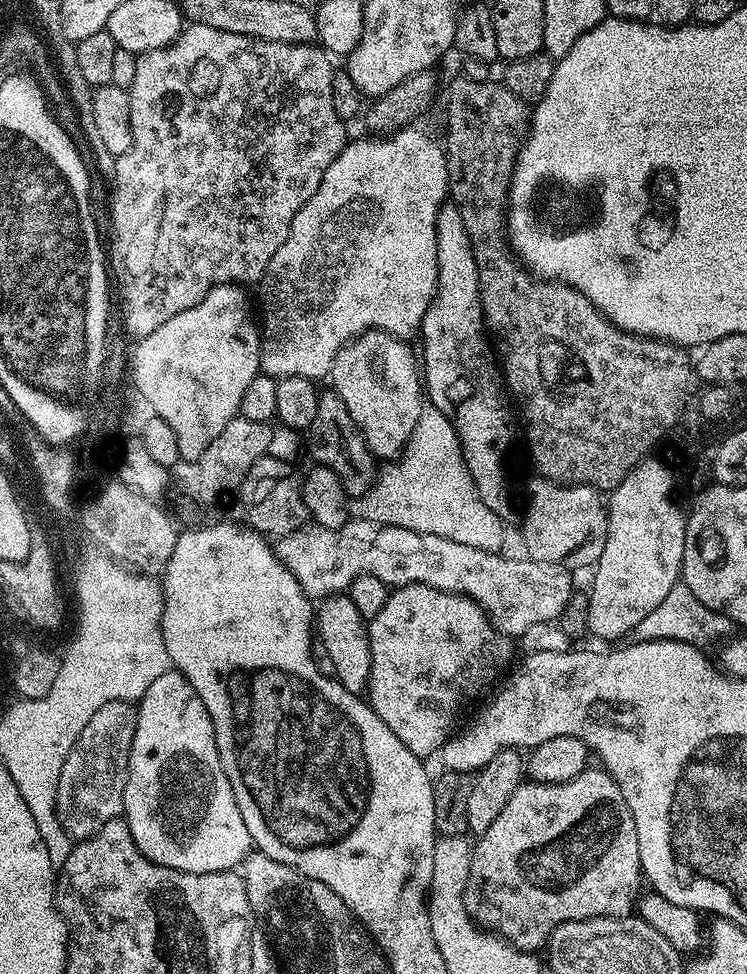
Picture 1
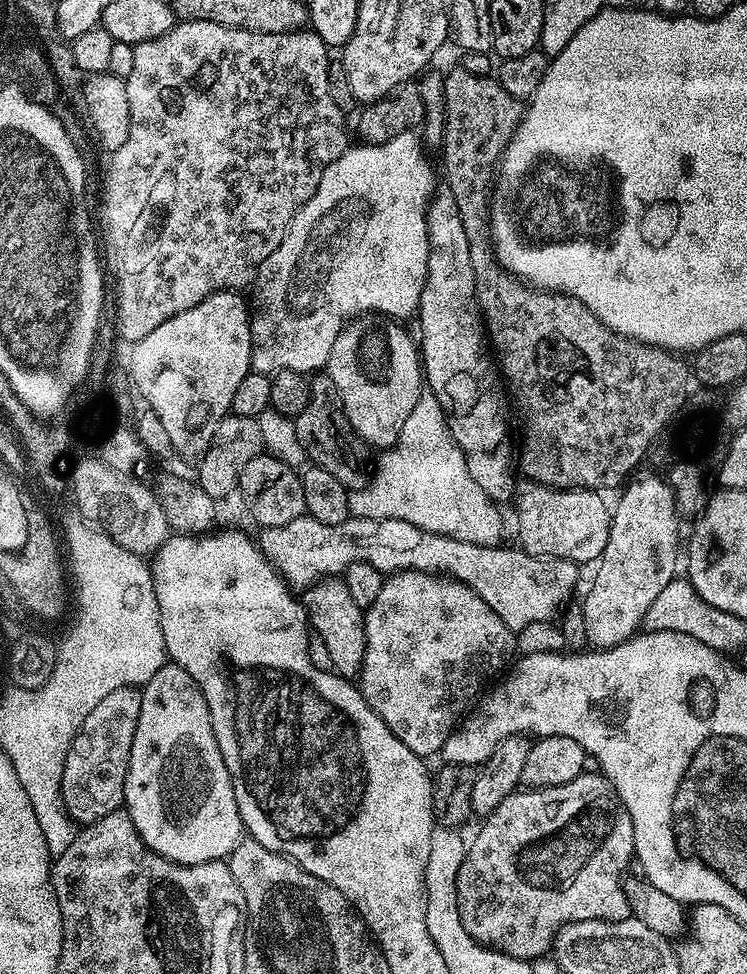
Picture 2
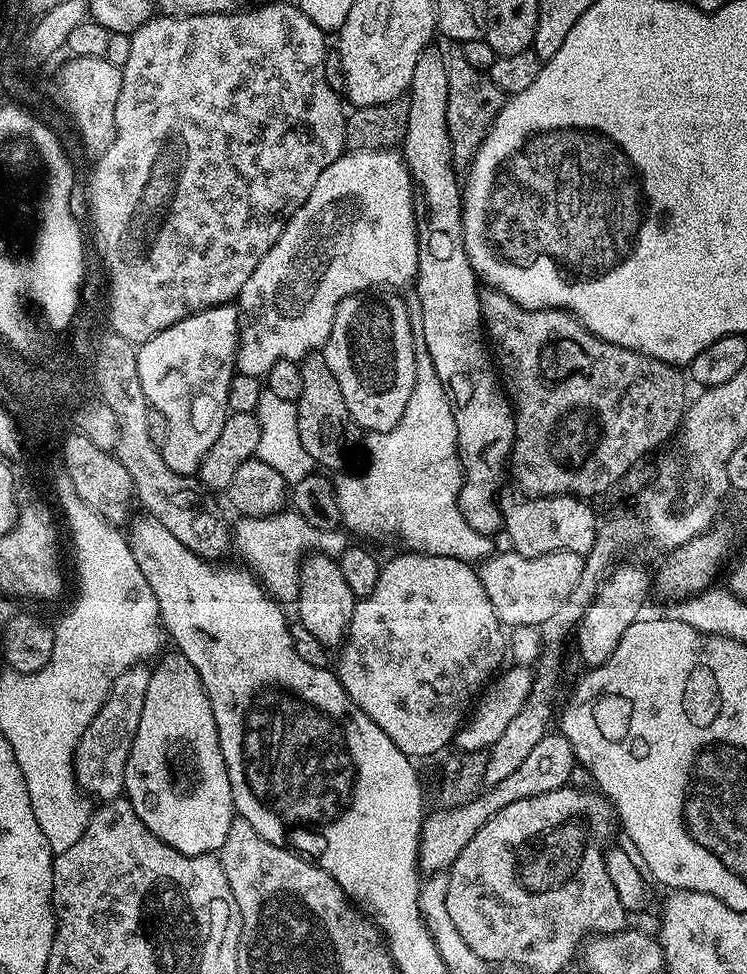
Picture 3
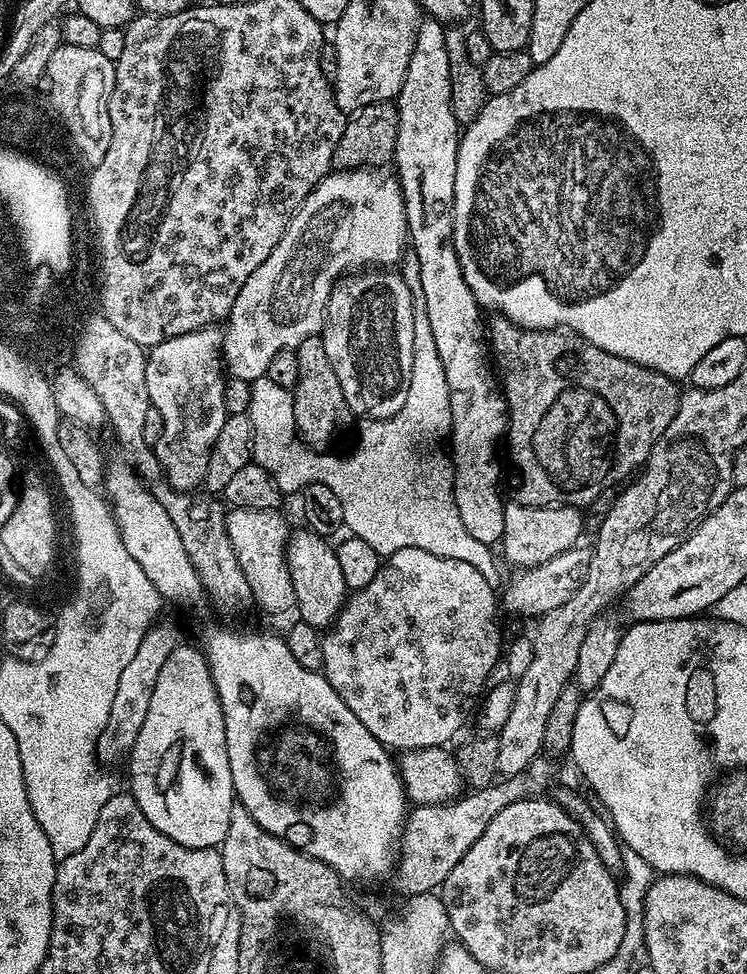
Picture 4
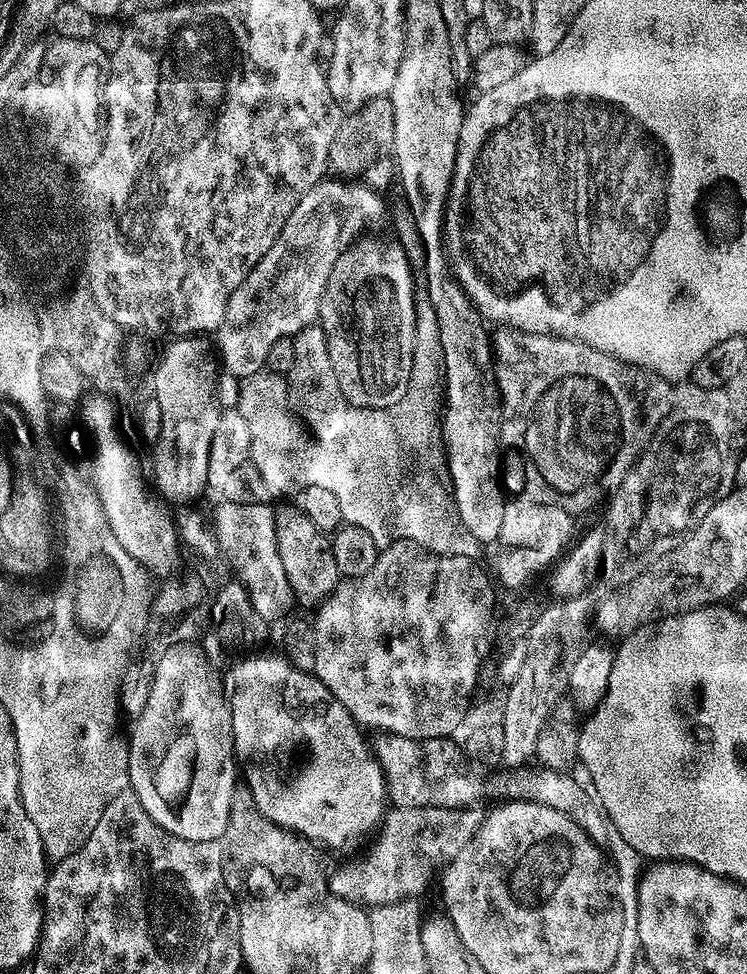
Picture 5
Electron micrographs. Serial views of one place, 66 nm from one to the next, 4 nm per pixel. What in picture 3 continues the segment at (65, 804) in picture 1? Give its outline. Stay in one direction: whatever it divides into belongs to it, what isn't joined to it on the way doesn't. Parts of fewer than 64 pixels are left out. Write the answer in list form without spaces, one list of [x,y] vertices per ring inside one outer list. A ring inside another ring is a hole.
[[[137,666],[119,676],[112,687],[108,703],[101,708],[90,729],[91,735],[96,735],[96,740],[85,738],[76,748],[76,782],[89,797],[97,796],[97,801],[114,800],[124,792],[124,765],[130,758],[134,734],[138,734],[142,702],[151,677],[151,671],[147,667],[144,669],[144,666]]]

